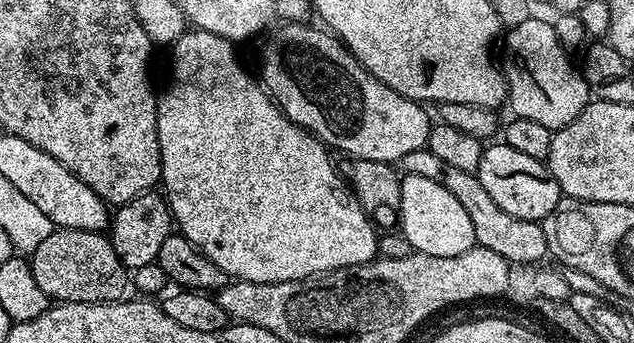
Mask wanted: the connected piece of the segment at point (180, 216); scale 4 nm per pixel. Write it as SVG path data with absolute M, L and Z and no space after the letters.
M188 29L173 44L173 51L175 51L175 76L172 77L167 92L164 95L162 92L158 100L157 133L163 166L161 187L165 192L167 205L171 209L174 226L181 234L201 253L205 253L205 257L209 257L213 265L221 265L221 269L225 269L225 273L232 280L244 279L254 283L280 283L281 281L309 279L317 275L326 275L328 271L336 271L342 267L369 263L376 258L377 228L363 211L363 206L355 198L337 163L331 160L332 152L306 127L299 127L294 120L288 119L283 114L279 104L267 94L262 82L256 76L254 79L243 68L242 61L235 56L236 48L233 44L208 31Z

